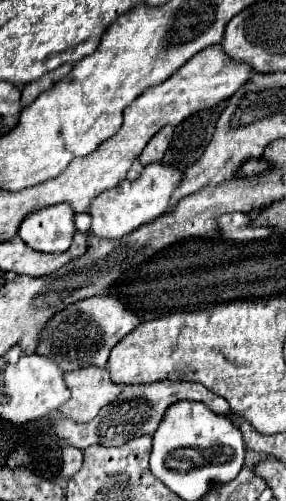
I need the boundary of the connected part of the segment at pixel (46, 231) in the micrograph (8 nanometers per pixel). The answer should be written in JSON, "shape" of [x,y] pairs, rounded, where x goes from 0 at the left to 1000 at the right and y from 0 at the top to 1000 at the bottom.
{"shape":[[[238,405],[182,409],[98,429],[77,441],[63,469],[98,493],[126,501],[224,505],[266,465],[259,433],[266,421]]]}

